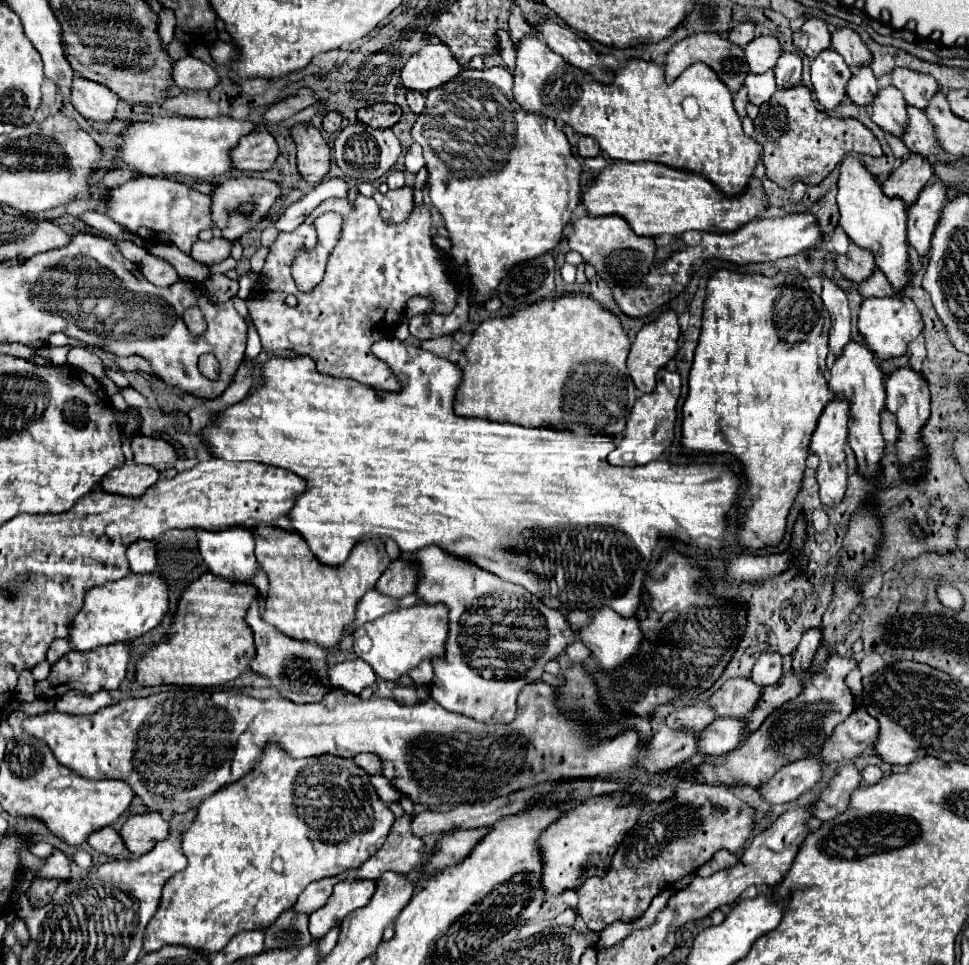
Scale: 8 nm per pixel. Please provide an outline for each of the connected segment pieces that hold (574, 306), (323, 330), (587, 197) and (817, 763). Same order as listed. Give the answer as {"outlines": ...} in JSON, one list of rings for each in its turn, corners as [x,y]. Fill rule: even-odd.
{"outlines":[[[[568,293],[558,299],[543,299],[510,317],[492,317],[480,323],[472,341],[464,349],[468,365],[464,367],[464,379],[456,395],[454,411],[462,417],[482,417],[522,427],[546,425],[574,433],[608,433],[618,437],[626,429],[628,413],[638,399],[638,389],[642,393],[654,389],[658,369],[662,369],[678,351],[678,339],[680,327],[674,311],[664,311],[656,321],[646,323],[638,331],[630,349],[630,337],[618,315],[590,295]]],[[[358,195],[354,203],[350,203],[348,199],[326,199],[320,207],[312,211],[312,215],[306,221],[314,221],[324,211],[338,211],[344,217],[344,225],[342,225],[342,235],[332,255],[328,257],[326,275],[310,293],[298,291],[292,277],[292,263],[298,253],[298,247],[302,245],[300,241],[302,225],[292,233],[280,233],[276,243],[270,247],[270,255],[264,265],[264,275],[270,277],[270,283],[260,285],[258,299],[248,299],[248,309],[258,329],[258,335],[262,339],[262,347],[264,351],[296,351],[298,355],[310,355],[316,361],[318,371],[326,375],[350,377],[364,385],[372,385],[374,389],[396,391],[400,389],[398,379],[392,375],[386,363],[382,363],[380,359],[372,355],[370,347],[374,341],[384,337],[384,329],[394,327],[398,315],[404,311],[406,301],[414,295],[432,299],[436,313],[450,313],[456,307],[458,285],[454,281],[450,257],[444,251],[440,251],[436,245],[432,245],[432,219],[430,219],[428,207],[424,205],[422,207],[416,205],[408,221],[398,225],[386,225],[372,197]],[[290,293],[296,295],[298,299],[296,307],[286,305],[286,295]]],[[[624,163],[602,169],[596,175],[592,187],[582,193],[582,203],[590,215],[620,215],[624,217],[636,235],[658,237],[664,233],[682,235],[690,229],[728,233],[740,229],[754,219],[764,219],[768,211],[768,197],[762,181],[752,177],[748,187],[738,195],[724,195],[712,181],[704,175],[682,171],[676,167],[666,167],[662,163]]],[[[806,757],[784,769],[780,769],[766,785],[760,787],[760,795],[770,803],[786,803],[812,789],[822,779],[822,757]]]]}

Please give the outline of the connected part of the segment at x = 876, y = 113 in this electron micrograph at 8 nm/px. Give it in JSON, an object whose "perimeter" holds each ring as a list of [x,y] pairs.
{"perimeter":[[[888,85],[884,89],[878,91],[878,95],[874,97],[872,105],[868,107],[868,113],[872,117],[874,123],[878,123],[884,131],[890,131],[892,135],[900,137],[904,133],[906,127],[906,101],[904,95]]]}

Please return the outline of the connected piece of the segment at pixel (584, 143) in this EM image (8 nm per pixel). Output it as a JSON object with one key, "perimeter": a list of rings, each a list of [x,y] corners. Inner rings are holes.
{"perimeter":[[[580,137],[578,153],[582,157],[596,157],[596,155],[600,155],[600,147],[596,145],[596,141],[592,137]]]}

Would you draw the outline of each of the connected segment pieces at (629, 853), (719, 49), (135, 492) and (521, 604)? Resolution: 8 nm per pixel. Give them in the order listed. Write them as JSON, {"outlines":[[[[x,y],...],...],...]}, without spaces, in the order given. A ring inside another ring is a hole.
{"outlines":[[[[688,785],[676,789],[676,797],[656,803],[652,805],[652,809],[644,809],[636,827],[624,837],[620,849],[616,851],[608,873],[604,877],[588,879],[580,889],[576,889],[578,915],[592,931],[602,931],[612,921],[632,921],[640,917],[660,891],[668,889],[672,881],[692,875],[700,865],[710,861],[716,851],[720,849],[728,849],[732,853],[740,851],[754,829],[754,815],[756,811],[748,803],[738,799],[730,787]]],[[[698,33],[698,35],[692,35],[692,37],[686,37],[682,39],[666,57],[666,79],[672,81],[676,79],[688,65],[692,63],[706,63],[710,65],[718,77],[728,85],[730,91],[738,91],[742,85],[744,85],[744,77],[750,73],[748,69],[748,63],[744,61],[744,49],[738,47],[738,45],[732,45],[728,39],[720,37],[718,33]]],[[[124,465],[102,479],[102,489],[124,497],[140,497],[160,479],[160,473],[150,465]]],[[[436,545],[402,555],[420,563],[422,579],[418,583],[416,595],[428,605],[444,603],[450,609],[446,657],[432,661],[436,677],[430,685],[430,697],[436,699],[442,707],[464,713],[482,723],[510,723],[516,715],[518,693],[526,685],[540,681],[544,665],[554,657],[564,655],[566,647],[578,639],[578,631],[572,629],[564,613],[548,609],[536,595],[526,591],[522,585],[514,585],[496,577],[494,573],[486,573],[486,569],[480,569],[478,565],[472,565],[462,557],[452,557],[452,553],[444,553],[444,549]]]]}

